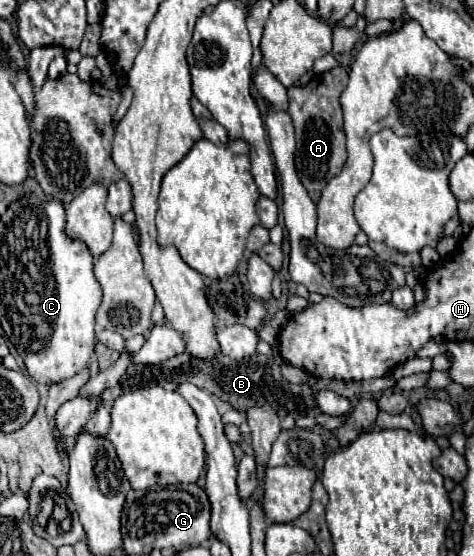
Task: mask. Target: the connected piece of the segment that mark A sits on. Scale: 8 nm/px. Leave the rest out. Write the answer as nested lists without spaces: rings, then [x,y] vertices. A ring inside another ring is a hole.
[[[335,66],[325,74],[317,74],[311,78],[307,86],[293,86],[289,90],[289,114],[295,124],[297,152],[295,152],[295,168],[301,184],[307,188],[313,202],[319,200],[319,194],[327,180],[339,174],[347,160],[345,152],[345,132],[343,132],[343,108],[339,102],[341,92],[347,86],[349,72],[343,66]]]

